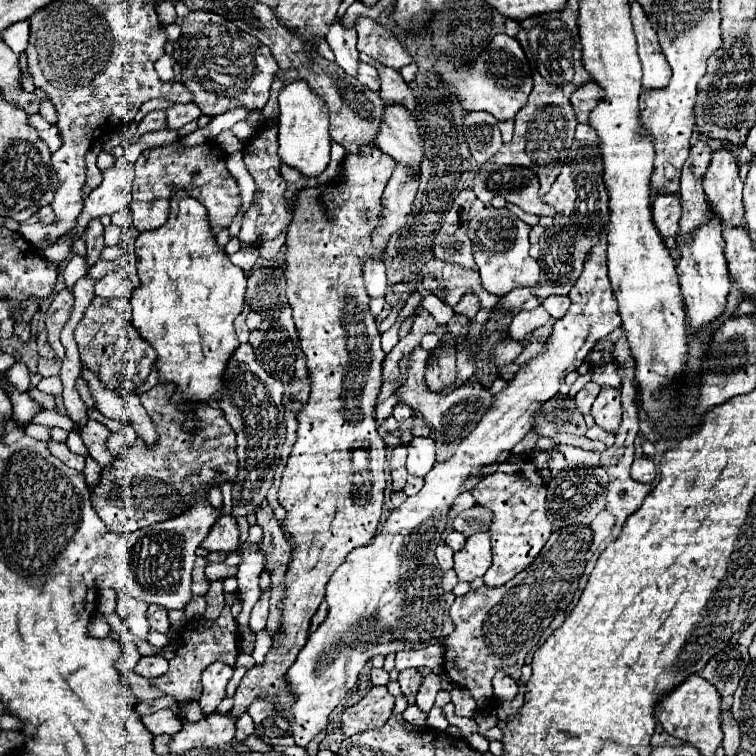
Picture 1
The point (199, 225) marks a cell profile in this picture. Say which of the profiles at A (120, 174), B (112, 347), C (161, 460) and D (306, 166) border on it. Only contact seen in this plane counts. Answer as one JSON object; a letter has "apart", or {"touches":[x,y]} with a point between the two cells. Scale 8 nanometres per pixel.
{"A":"apart","B":{"touches":[137,330]},"C":{"touches":[172,392]},"D":"apart"}

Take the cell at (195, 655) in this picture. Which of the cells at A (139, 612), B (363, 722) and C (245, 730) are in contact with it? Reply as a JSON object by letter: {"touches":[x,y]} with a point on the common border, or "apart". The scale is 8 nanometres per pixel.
{"A":"apart","B":"apart","C":"apart"}

